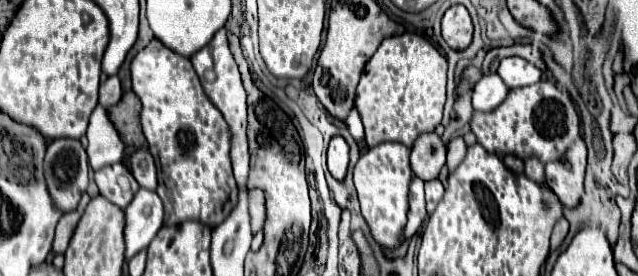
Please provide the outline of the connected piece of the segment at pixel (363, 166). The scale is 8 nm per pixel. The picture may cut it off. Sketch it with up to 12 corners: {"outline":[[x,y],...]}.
{"outline":[[383,142],[353,168],[377,244],[399,248],[409,148]]}

